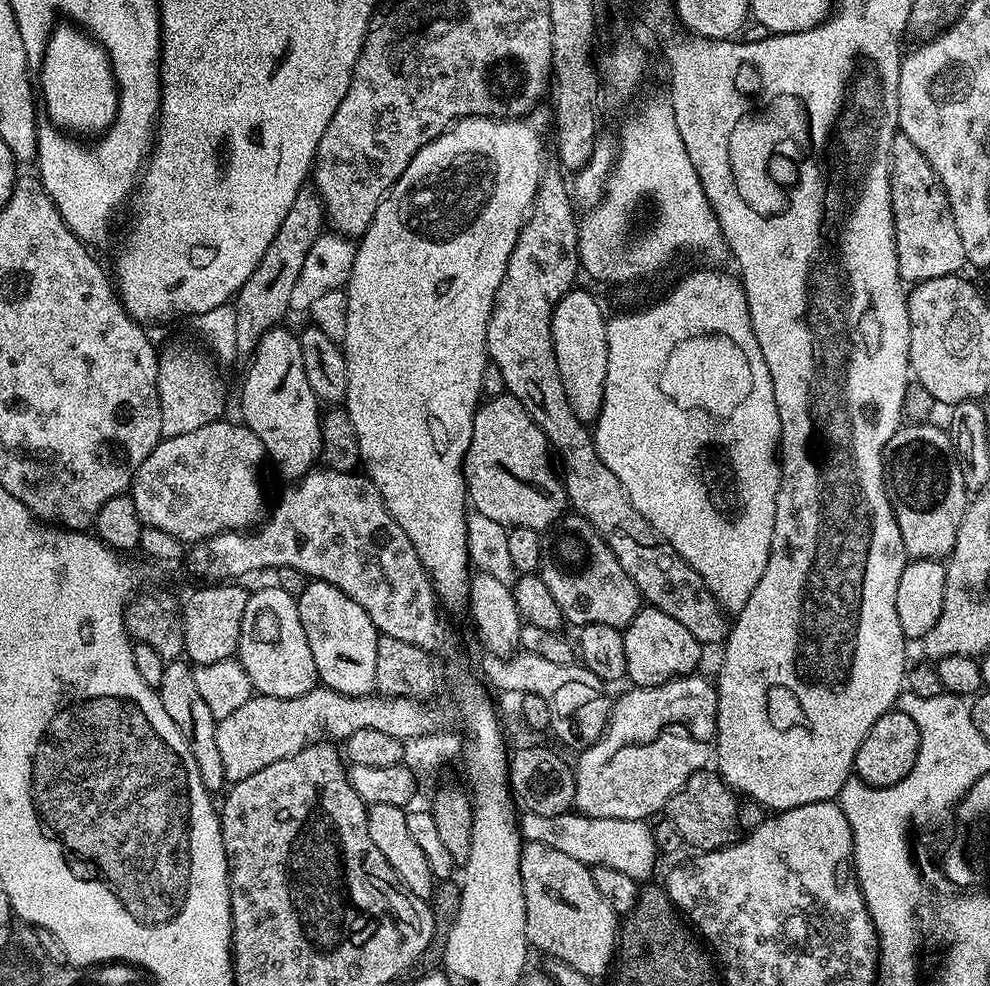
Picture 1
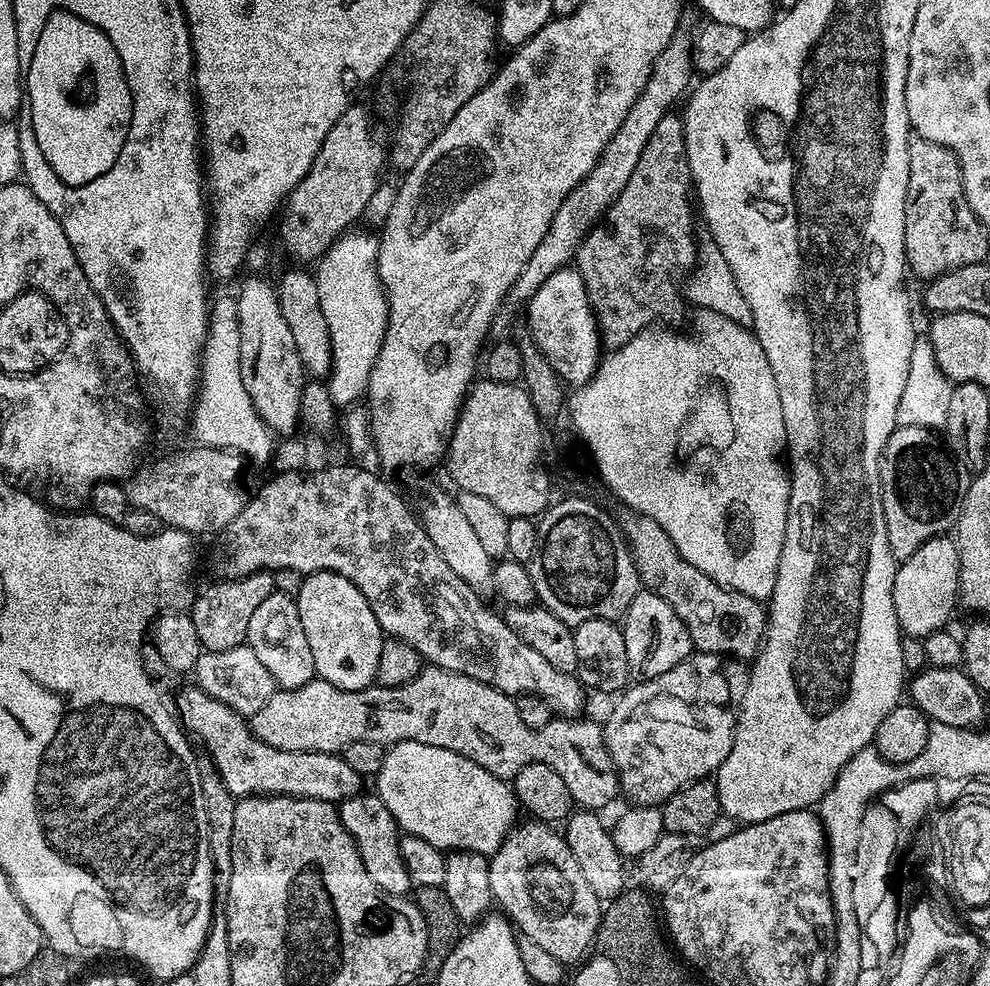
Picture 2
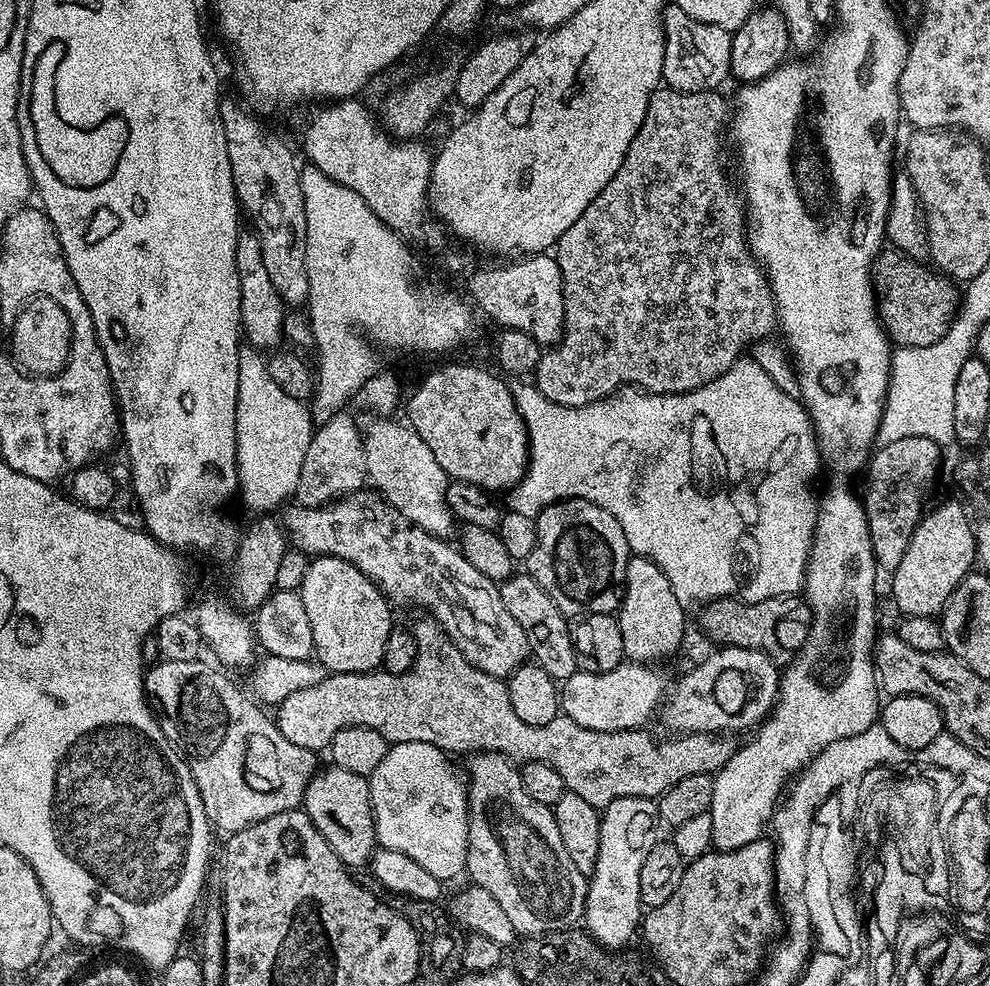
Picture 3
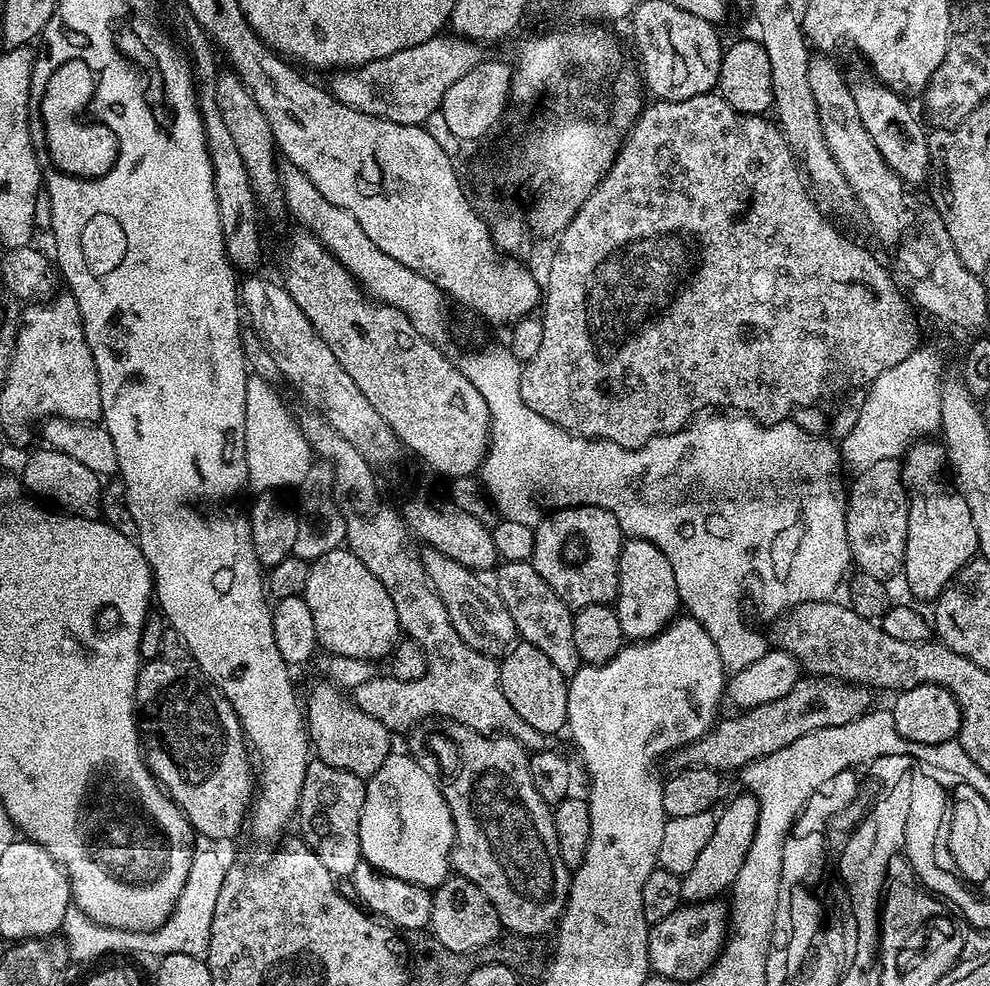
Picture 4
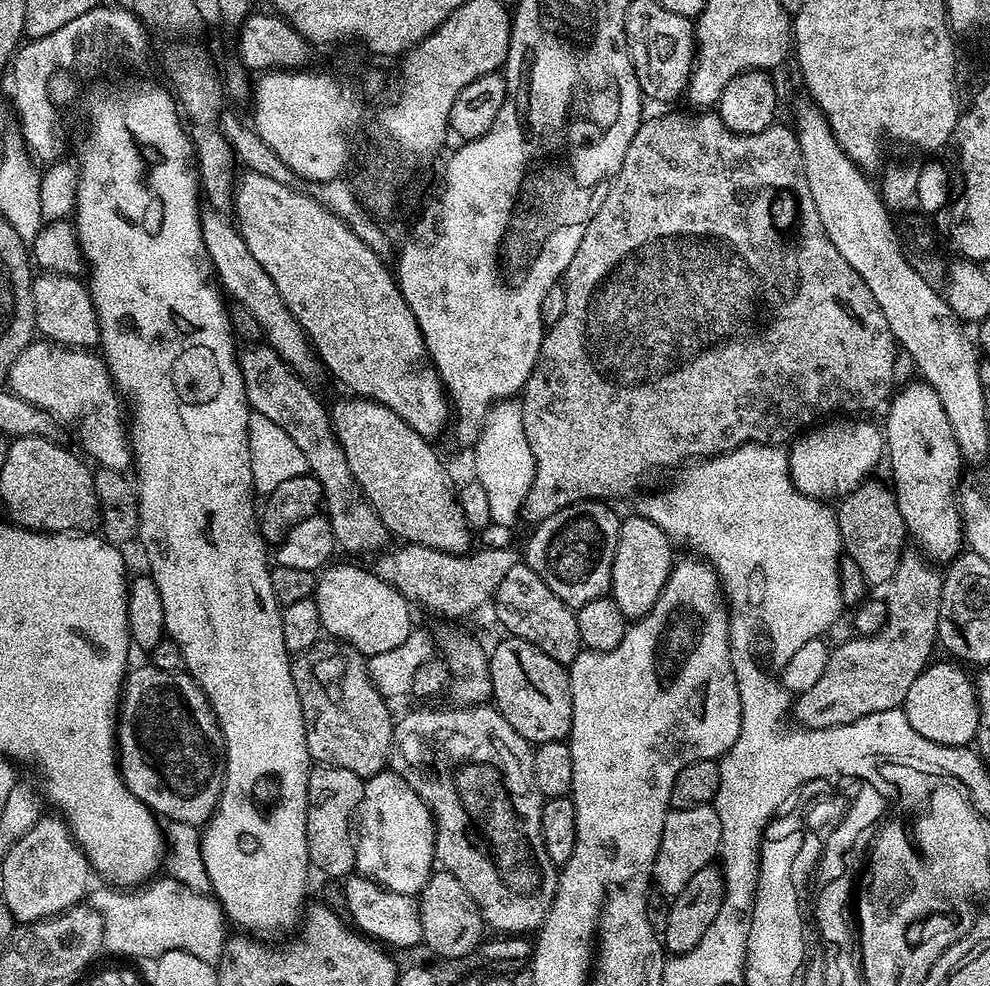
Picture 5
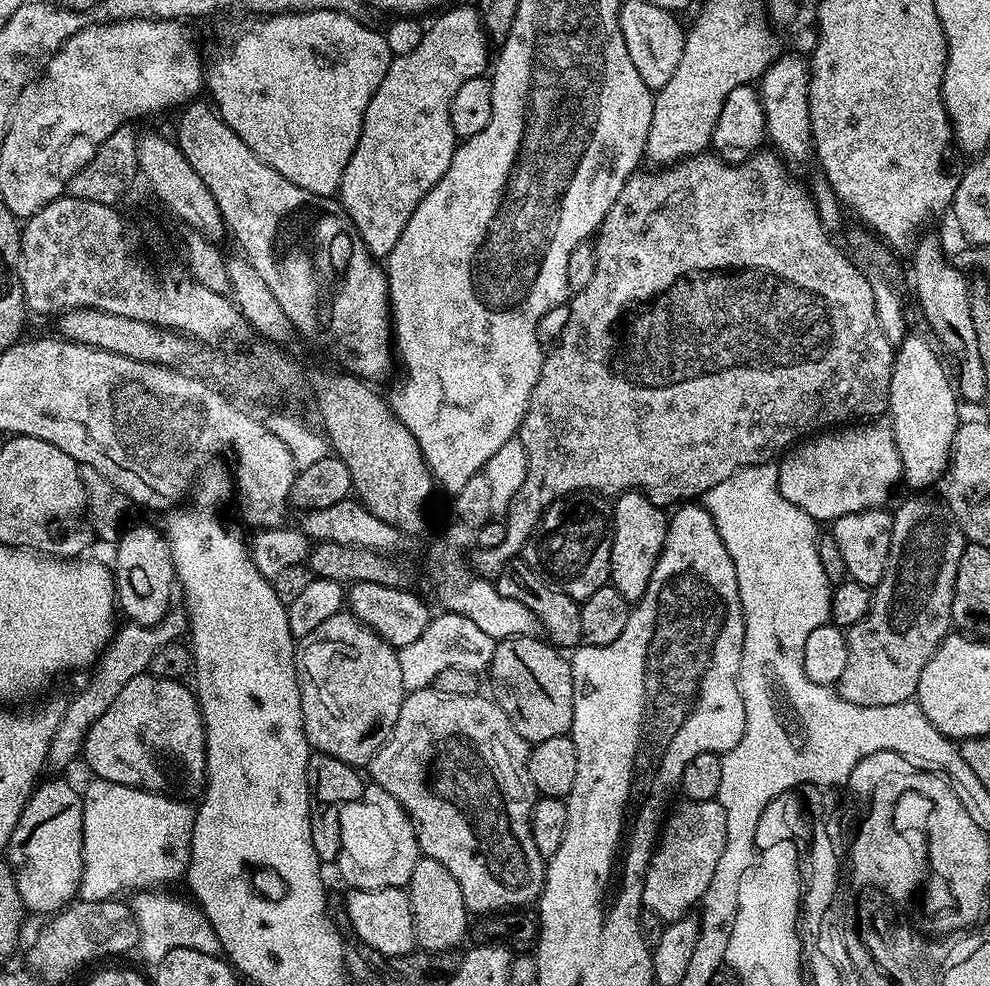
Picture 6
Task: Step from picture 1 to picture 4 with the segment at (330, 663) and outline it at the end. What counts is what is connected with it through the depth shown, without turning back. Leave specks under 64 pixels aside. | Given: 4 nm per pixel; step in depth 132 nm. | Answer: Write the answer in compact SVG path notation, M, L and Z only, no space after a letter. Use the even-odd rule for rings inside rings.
M347 547L335 548L330 554L322 554L322 558L311 561L303 598L306 606L310 606L310 614L314 614L316 639L325 653L380 662L401 639L402 622L394 610L394 602L390 602L390 594L386 594L386 586L382 586Z

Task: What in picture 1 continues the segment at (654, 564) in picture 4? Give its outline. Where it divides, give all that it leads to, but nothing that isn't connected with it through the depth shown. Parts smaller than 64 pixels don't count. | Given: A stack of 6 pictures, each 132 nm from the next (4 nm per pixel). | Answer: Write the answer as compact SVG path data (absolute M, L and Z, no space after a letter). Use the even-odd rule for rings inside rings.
M651 606L641 607L639 614L623 629L626 646L627 679L637 688L653 688L676 680L679 676L691 676L700 664L702 646L682 622L674 622L670 614Z

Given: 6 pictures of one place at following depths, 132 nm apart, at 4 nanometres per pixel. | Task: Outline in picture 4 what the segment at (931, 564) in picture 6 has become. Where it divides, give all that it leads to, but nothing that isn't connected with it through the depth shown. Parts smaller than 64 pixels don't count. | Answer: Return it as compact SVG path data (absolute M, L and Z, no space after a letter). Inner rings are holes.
M801 678L782 698L774 702L766 702L757 708L749 708L741 711L739 714L732 714L729 720L721 719L713 724L712 728L702 738L677 751L671 757L672 768L679 770L681 768L714 768L721 774L727 774L735 770L742 770L747 764L754 763L755 760L766 758L783 748L791 748L797 742L811 737L820 728L829 728L830 726L842 726L849 724L851 720L856 720L869 711L873 693L867 687L857 686L852 682L841 682L836 678Z

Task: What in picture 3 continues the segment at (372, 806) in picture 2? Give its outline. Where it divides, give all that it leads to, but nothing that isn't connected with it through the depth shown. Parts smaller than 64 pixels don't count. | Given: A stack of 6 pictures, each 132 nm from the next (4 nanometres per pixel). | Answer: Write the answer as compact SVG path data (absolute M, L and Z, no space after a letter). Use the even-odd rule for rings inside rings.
M335 766L321 767L312 781L306 786L302 811L308 815L310 822L330 842L330 850L338 854L345 868L357 870L369 863L378 843L375 832L375 818L372 816L371 786L369 777L353 774Z

